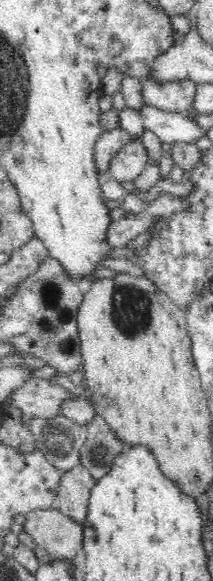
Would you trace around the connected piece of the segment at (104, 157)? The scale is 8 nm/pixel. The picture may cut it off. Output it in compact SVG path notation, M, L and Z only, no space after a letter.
M119 129L104 130L93 149L93 162L95 162L95 168L99 172L101 183L110 178L107 173L110 170L111 159L116 156L123 145L133 140L134 137Z

